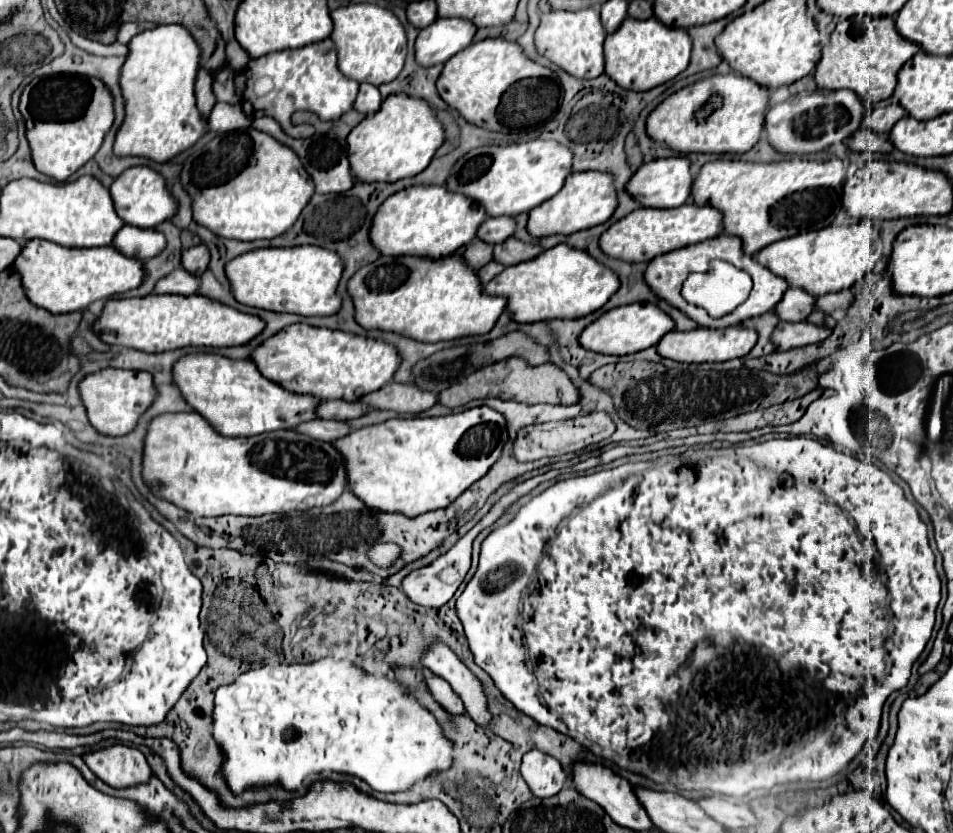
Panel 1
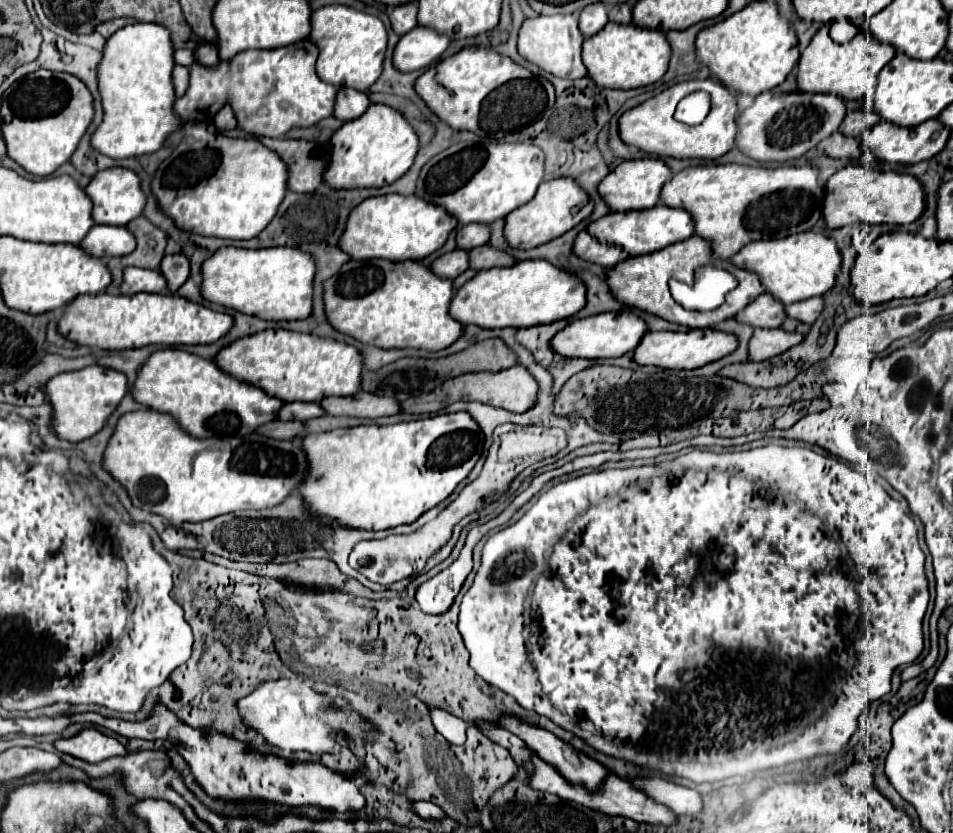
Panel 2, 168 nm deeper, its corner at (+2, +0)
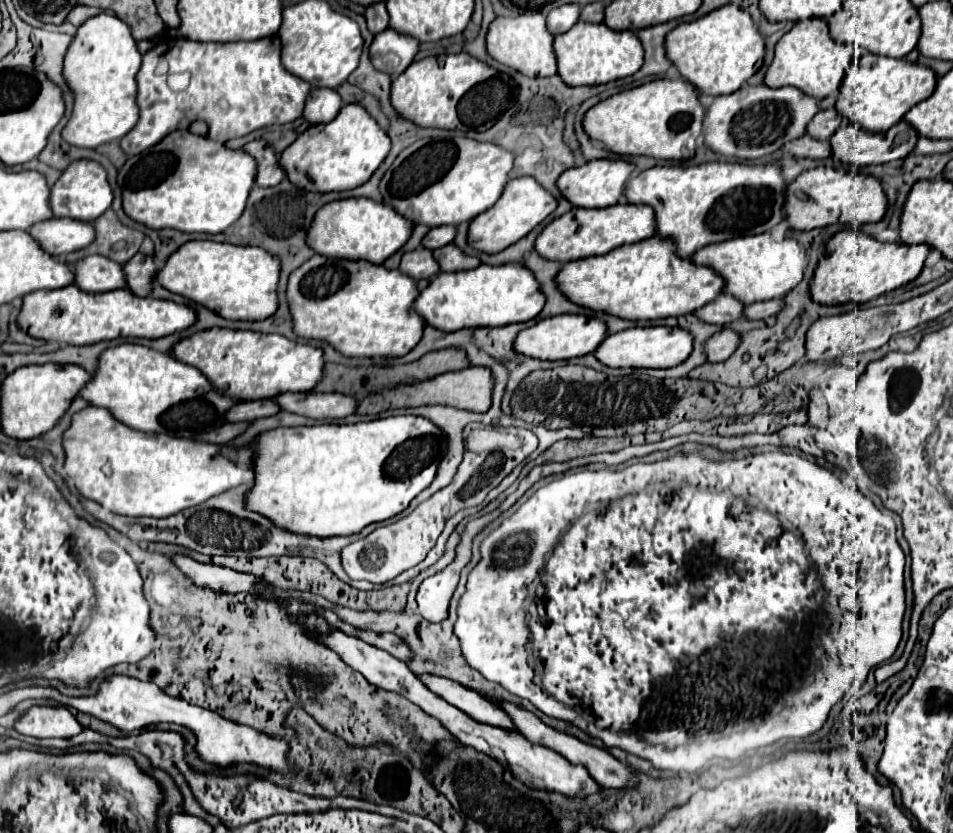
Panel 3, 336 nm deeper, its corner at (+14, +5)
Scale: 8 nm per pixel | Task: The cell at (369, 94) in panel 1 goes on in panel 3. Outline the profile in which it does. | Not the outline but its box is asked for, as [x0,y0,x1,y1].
[303,89,341,123]

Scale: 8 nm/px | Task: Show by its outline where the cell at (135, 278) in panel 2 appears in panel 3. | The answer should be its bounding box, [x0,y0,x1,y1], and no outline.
[69,257,125,293]

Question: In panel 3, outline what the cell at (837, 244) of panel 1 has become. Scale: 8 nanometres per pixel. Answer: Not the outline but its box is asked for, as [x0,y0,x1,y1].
[691,233,807,305]

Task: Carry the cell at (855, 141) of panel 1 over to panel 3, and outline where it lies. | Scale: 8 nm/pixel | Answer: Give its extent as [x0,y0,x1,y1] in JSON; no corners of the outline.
[785,135,829,159]

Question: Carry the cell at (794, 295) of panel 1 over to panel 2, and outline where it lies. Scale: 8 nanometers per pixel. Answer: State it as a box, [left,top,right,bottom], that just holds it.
[735,292,785,328]

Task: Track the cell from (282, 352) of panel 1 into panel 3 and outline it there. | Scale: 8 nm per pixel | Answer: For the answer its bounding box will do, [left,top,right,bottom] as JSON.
[171,329,323,401]

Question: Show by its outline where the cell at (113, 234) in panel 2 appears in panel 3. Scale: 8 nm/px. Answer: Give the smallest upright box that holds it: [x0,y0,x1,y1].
[27,217,95,255]

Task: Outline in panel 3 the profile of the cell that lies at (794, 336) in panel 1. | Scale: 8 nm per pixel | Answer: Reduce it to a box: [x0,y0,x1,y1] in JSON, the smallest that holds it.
[703,329,739,363]

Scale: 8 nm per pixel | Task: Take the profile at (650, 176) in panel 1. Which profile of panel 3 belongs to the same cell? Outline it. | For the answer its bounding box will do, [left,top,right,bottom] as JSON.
[557,159,635,207]

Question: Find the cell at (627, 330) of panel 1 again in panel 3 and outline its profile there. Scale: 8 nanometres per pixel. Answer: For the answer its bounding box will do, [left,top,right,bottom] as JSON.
[515,315,607,361]

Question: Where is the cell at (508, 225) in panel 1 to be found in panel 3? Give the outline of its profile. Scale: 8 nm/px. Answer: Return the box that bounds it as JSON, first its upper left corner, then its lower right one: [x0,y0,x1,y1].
[423,225,455,251]

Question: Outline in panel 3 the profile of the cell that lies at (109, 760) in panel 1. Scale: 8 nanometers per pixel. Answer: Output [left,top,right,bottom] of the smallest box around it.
[13,707,83,737]

